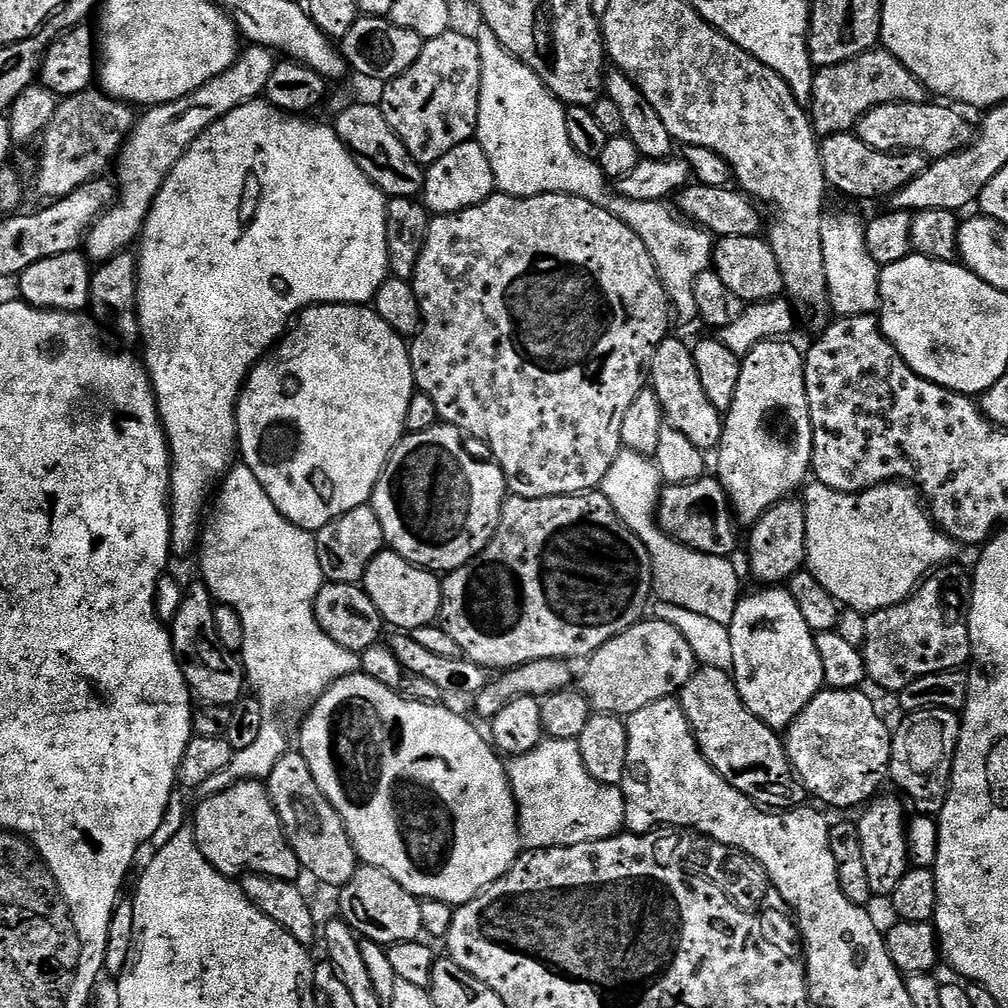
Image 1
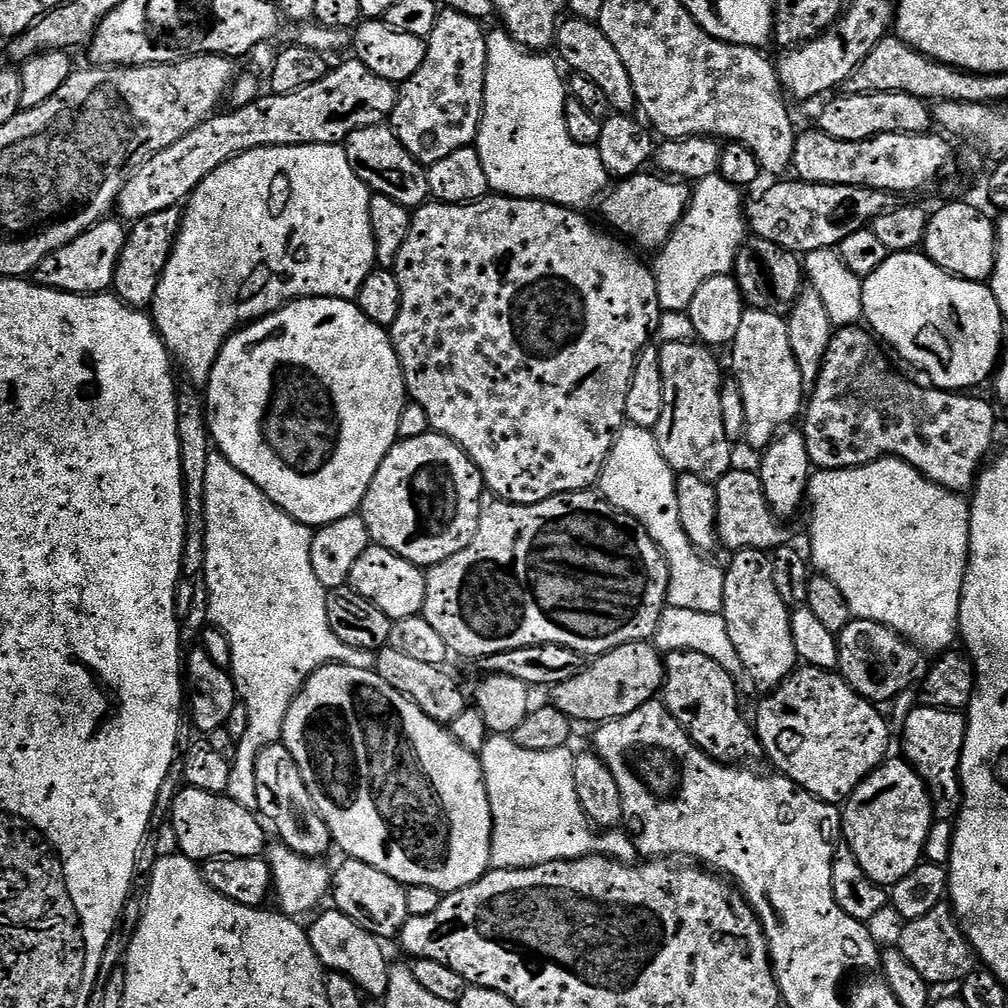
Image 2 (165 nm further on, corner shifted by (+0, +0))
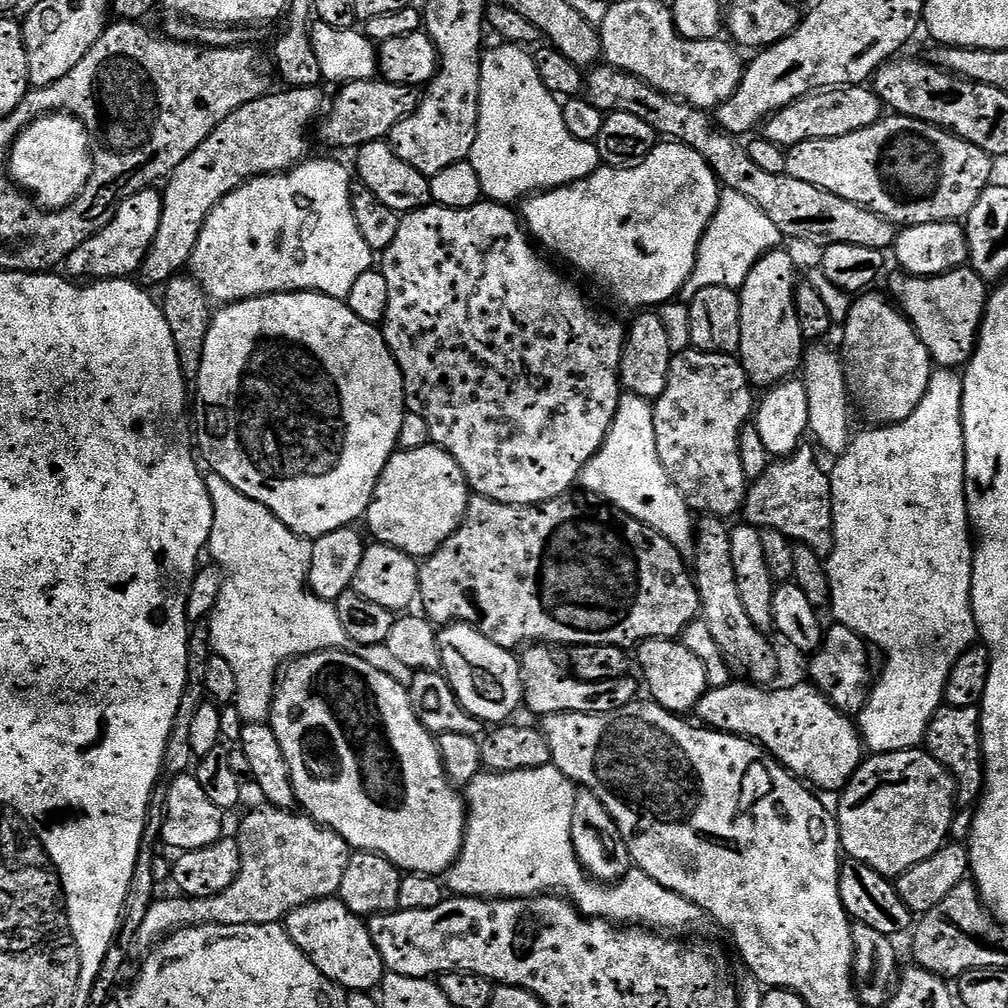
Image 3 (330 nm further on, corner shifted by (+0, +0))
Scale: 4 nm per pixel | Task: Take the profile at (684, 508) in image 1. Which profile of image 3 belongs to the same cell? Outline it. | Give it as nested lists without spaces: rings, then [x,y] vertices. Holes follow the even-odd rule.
[[[802,446],[779,462],[769,463],[762,478],[751,481],[744,496],[743,523],[761,530],[769,528],[786,534],[796,544],[804,544],[827,561],[832,552],[832,481],[826,468],[816,461],[815,447]]]

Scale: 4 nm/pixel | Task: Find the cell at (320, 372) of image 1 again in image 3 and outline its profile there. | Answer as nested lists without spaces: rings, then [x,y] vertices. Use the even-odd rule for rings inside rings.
[[[275,292],[223,305],[212,317],[206,346],[202,350],[202,370],[194,382],[195,447],[211,471],[226,478],[226,482],[230,482],[234,490],[246,494],[246,498],[262,502],[262,506],[266,506],[299,536],[325,536],[339,528],[355,525],[355,520],[367,513],[368,504],[376,494],[378,478],[393,452],[397,451],[398,429],[402,426],[405,411],[404,376],[384,341],[383,331],[377,325],[362,322],[362,318],[358,318],[345,301],[335,300],[321,292]]]

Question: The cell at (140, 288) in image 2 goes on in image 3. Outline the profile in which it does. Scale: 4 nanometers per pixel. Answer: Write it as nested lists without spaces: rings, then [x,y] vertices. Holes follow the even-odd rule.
[[[319,87],[290,88],[284,92],[269,94],[254,102],[246,102],[246,106],[238,106],[238,110],[221,122],[209,136],[177,166],[172,175],[167,177],[162,188],[162,222],[158,222],[158,234],[154,234],[154,242],[144,259],[139,275],[144,276],[143,283],[163,286],[174,276],[181,275],[191,265],[194,246],[198,246],[198,234],[202,234],[202,226],[206,218],[210,218],[210,210],[226,198],[235,188],[241,188],[255,176],[270,176],[273,172],[287,172],[296,167],[309,155],[308,131],[313,131],[314,125],[321,119],[326,108],[326,96],[320,93]]]

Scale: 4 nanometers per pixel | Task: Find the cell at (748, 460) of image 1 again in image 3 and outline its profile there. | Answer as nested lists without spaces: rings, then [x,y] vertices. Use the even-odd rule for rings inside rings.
[[[770,250],[750,270],[745,284],[738,289],[740,293],[740,309],[742,310],[742,338],[738,359],[753,385],[771,386],[781,384],[783,380],[795,377],[801,371],[806,351],[806,341],[802,334],[800,315],[796,309],[796,264],[792,256],[785,250]]]

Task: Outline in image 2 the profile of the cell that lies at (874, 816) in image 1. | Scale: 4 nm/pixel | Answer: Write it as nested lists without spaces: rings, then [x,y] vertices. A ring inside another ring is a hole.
[[[885,759],[842,805],[842,836],[858,858],[858,866],[878,885],[897,884],[925,859],[927,838],[934,823],[932,799],[908,761]]]

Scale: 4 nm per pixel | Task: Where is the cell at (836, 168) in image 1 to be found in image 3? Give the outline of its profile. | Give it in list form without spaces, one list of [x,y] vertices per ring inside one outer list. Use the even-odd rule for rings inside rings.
[[[895,114],[885,115],[884,119],[874,122],[874,126],[866,126],[866,130],[854,130],[854,134],[842,134],[842,138],[818,138],[817,140],[798,142],[787,149],[787,153],[787,175],[798,178],[798,182],[810,182],[810,186],[818,186],[830,194],[838,194],[838,198],[846,198],[846,202],[854,202],[858,206],[874,210],[897,226],[925,224],[926,222],[950,222],[951,220],[967,221],[970,210],[974,210],[974,202],[978,202],[978,198],[982,198],[982,194],[994,180],[994,176],[992,176],[994,160],[993,157],[986,154],[986,150],[978,150],[978,146],[958,138],[953,132],[947,132],[944,128],[928,124],[925,120],[915,120],[909,116]]]

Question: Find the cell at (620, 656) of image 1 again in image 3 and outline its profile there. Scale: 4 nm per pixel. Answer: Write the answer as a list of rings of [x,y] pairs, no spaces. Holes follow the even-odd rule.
[[[528,646],[519,653],[518,663],[522,669],[520,682],[524,686],[523,703],[537,718],[577,712],[590,714],[591,712],[613,712],[625,708],[637,699],[636,684],[632,678],[611,680],[610,682],[582,682],[569,674],[562,667],[561,661],[552,657],[553,649],[548,646]]]

